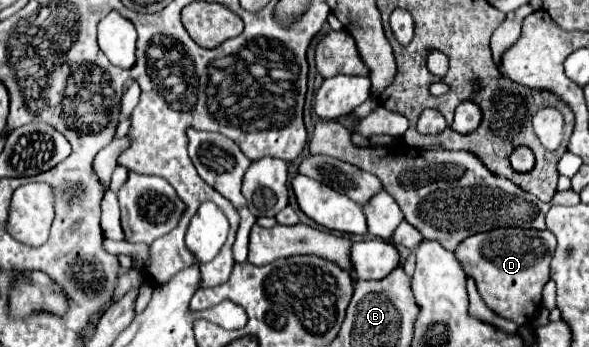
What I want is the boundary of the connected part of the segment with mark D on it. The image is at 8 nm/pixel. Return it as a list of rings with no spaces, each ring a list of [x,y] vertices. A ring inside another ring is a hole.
[[[495,229],[467,237],[455,249],[457,259],[463,263],[465,273],[475,279],[477,291],[485,305],[499,317],[513,323],[529,325],[541,307],[541,291],[549,281],[549,263],[557,239],[549,229]]]

